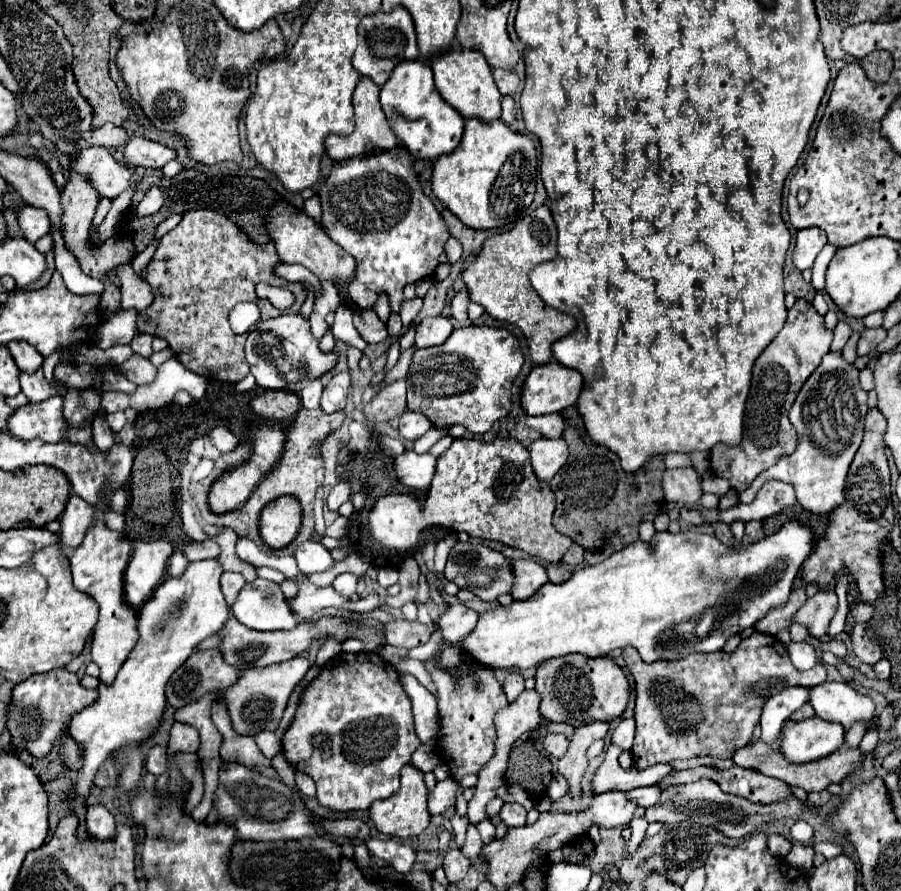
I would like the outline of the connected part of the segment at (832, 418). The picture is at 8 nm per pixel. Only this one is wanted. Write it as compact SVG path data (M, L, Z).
M828 351L822 357L820 367L808 377L808 381L800 389L788 413L788 419L798 431L796 451L788 457L782 457L774 467L764 471L748 489L740 492L740 503L753 502L760 483L778 479L792 483L796 489L798 503L814 515L826 515L838 505L842 505L846 475L864 433L864 417L868 413L866 399L868 395L858 383L858 369L846 363L842 353Z

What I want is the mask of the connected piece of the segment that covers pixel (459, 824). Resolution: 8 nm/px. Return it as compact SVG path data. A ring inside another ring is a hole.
M452 817L450 819L450 823L452 823L452 831L454 831L454 843L456 843L456 847L460 849L462 845L464 845L464 837L466 837L466 829L468 829L468 819L466 817Z

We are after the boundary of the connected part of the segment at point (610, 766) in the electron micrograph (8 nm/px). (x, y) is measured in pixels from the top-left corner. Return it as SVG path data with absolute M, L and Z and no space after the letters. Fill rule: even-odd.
M610 743L610 749L606 751L606 761L600 765L600 769L592 775L592 783L590 789L594 795L606 793L606 791L626 791L626 789L634 789L634 787L646 787L646 785L656 785L656 781L660 781L660 777L666 777L672 767L666 765L652 765L648 769L622 769L618 765L618 755L624 749Z

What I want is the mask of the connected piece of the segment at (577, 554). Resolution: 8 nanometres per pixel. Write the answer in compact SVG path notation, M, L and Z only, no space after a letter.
M572 543L572 547L564 553L564 557L560 559L560 563L570 565L570 567L578 567L584 563L584 549L580 549L580 545Z

